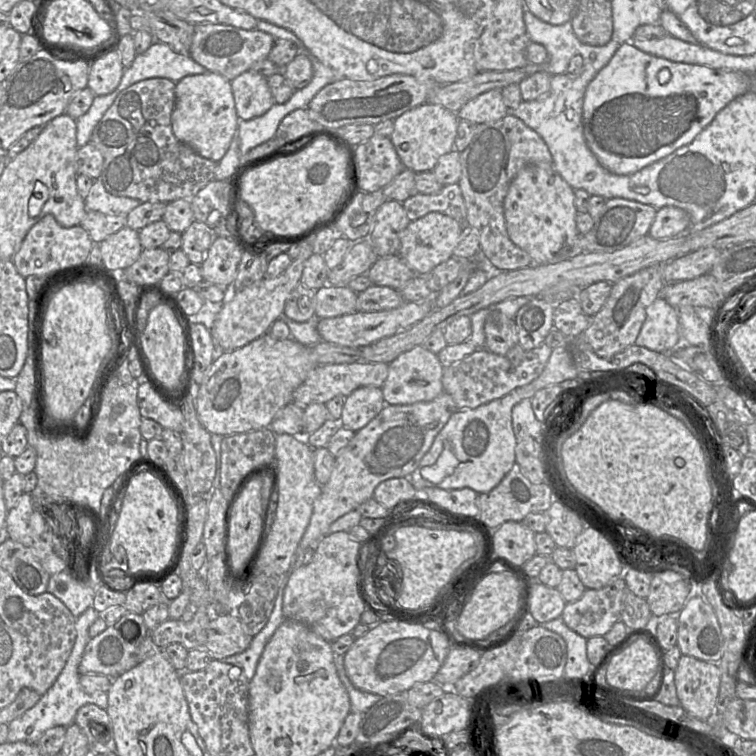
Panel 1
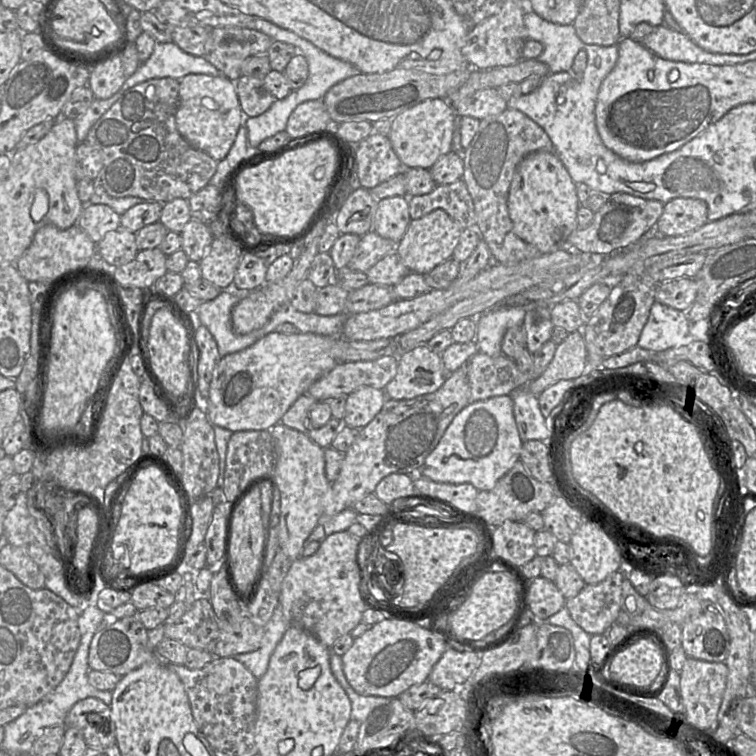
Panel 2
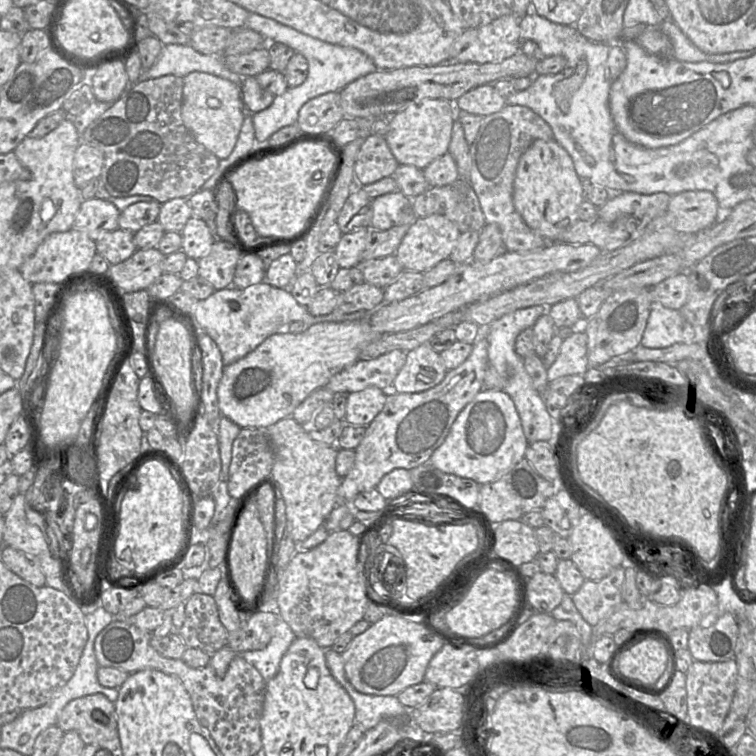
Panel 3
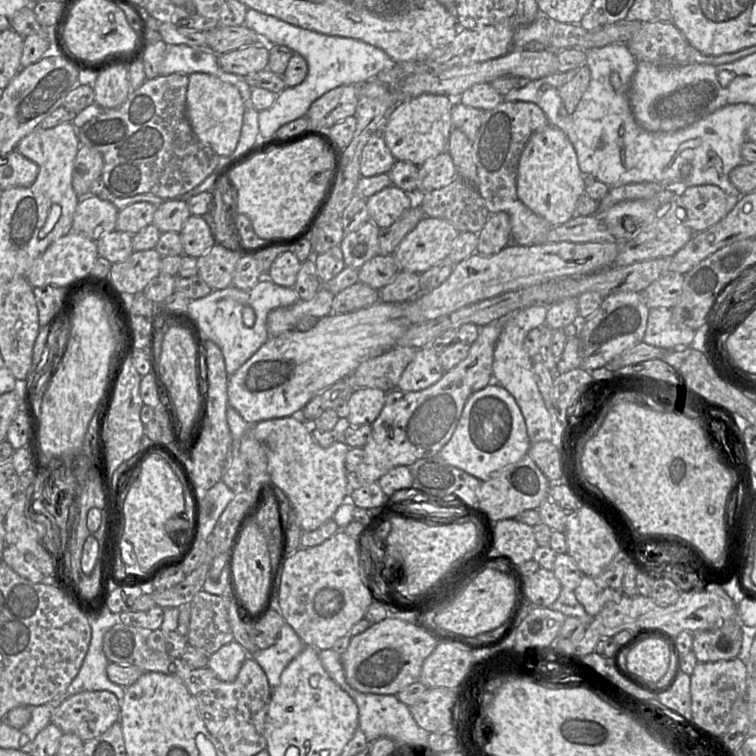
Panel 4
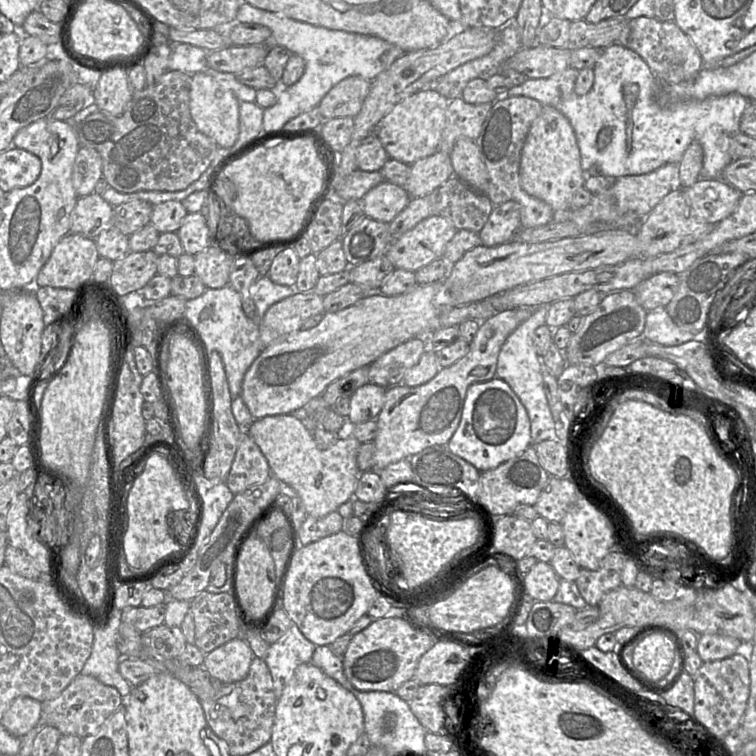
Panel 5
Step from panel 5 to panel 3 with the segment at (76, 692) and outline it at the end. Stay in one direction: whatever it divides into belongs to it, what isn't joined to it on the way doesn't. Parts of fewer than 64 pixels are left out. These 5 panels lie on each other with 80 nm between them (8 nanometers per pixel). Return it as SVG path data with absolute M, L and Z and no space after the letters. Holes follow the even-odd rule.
M102 693L70 701L60 712L57 726L64 732L78 732L86 745L118 736L115 703Z

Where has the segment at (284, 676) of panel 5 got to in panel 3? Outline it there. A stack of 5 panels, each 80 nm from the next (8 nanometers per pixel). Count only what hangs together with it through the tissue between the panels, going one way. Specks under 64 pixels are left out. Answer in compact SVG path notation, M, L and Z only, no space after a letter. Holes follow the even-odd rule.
M278 615L274 635L264 649L245 651L237 655L241 655L254 666L268 682L278 673L280 662L295 638L296 635L290 626Z

